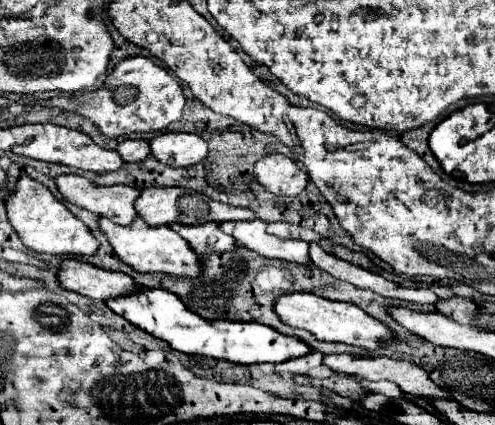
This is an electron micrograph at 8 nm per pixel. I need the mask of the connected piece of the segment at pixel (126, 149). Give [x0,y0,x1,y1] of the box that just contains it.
[116,140,150,162]

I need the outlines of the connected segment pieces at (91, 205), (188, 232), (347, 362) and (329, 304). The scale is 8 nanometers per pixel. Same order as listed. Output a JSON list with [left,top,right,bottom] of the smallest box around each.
[[56,176,142,224],[170,222,236,254],[324,354,450,398],[276,292,394,350]]

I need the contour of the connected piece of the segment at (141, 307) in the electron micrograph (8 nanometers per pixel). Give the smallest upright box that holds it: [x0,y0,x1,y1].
[106,288,314,364]

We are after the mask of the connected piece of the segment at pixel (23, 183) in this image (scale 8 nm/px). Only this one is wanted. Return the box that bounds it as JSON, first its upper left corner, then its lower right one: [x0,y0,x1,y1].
[6,176,98,256]

